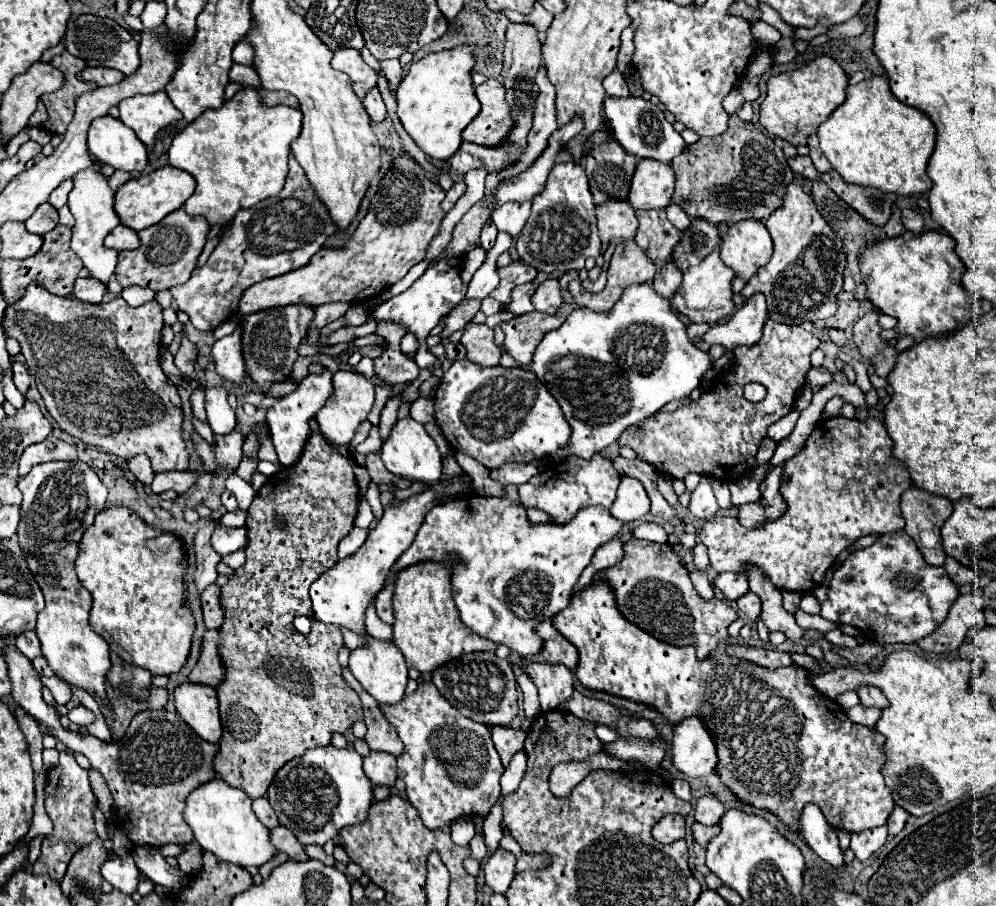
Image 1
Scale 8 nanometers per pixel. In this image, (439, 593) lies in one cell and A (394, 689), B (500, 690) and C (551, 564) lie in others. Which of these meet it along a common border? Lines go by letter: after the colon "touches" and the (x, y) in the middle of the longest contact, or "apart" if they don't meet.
A: touches (401, 655)
B: touches (461, 655)
C: touches (459, 613)

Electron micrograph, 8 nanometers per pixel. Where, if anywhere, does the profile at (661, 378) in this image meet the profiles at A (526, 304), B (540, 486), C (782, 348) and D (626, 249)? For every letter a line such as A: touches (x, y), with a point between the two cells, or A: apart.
A: apart
B: touches (577, 457)
C: touches (638, 423)
D: touches (615, 302)

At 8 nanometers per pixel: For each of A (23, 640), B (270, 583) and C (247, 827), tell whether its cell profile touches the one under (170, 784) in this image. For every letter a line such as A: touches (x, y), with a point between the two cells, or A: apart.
A: touches (20, 652)
B: touches (213, 760)
C: touches (184, 806)

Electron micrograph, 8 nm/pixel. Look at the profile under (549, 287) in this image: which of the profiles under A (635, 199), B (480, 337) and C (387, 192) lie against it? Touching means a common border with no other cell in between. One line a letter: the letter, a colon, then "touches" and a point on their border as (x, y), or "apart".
A: apart
B: apart
C: apart

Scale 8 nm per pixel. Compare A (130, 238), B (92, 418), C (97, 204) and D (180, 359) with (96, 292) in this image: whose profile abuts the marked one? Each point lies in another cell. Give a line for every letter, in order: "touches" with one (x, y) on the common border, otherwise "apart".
A: apart
B: touches (90, 303)
C: touches (98, 279)
D: apart

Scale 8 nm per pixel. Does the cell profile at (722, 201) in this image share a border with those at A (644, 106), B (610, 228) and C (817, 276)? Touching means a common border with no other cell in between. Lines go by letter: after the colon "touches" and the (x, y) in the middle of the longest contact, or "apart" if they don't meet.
A: touches (679, 154)
B: apart
C: touches (782, 200)

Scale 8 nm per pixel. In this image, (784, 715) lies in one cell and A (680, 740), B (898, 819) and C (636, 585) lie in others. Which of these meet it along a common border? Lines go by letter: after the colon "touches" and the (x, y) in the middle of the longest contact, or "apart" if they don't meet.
A: touches (708, 734)
B: touches (890, 815)
C: touches (646, 631)

